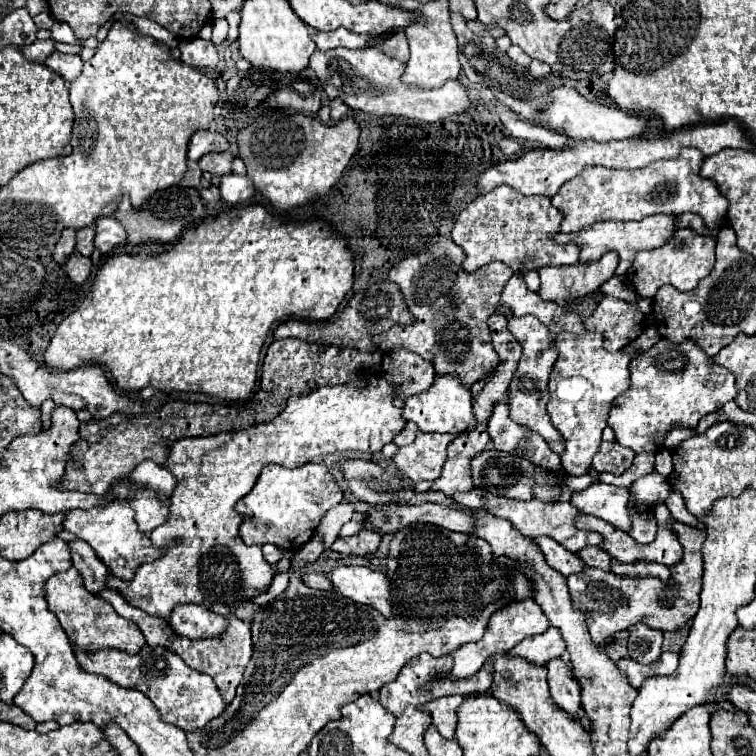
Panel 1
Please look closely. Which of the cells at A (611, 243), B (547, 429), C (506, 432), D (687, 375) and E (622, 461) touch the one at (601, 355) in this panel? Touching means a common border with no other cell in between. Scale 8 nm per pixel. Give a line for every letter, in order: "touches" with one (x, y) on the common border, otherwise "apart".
A: apart
B: touches (548, 397)
C: touches (561, 464)
D: touches (623, 393)
E: touches (595, 454)

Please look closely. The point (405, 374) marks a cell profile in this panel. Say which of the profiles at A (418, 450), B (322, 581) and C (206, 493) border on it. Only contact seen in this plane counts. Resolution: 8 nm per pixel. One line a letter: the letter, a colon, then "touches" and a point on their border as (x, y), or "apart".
A: apart
B: apart
C: touches (394, 392)

